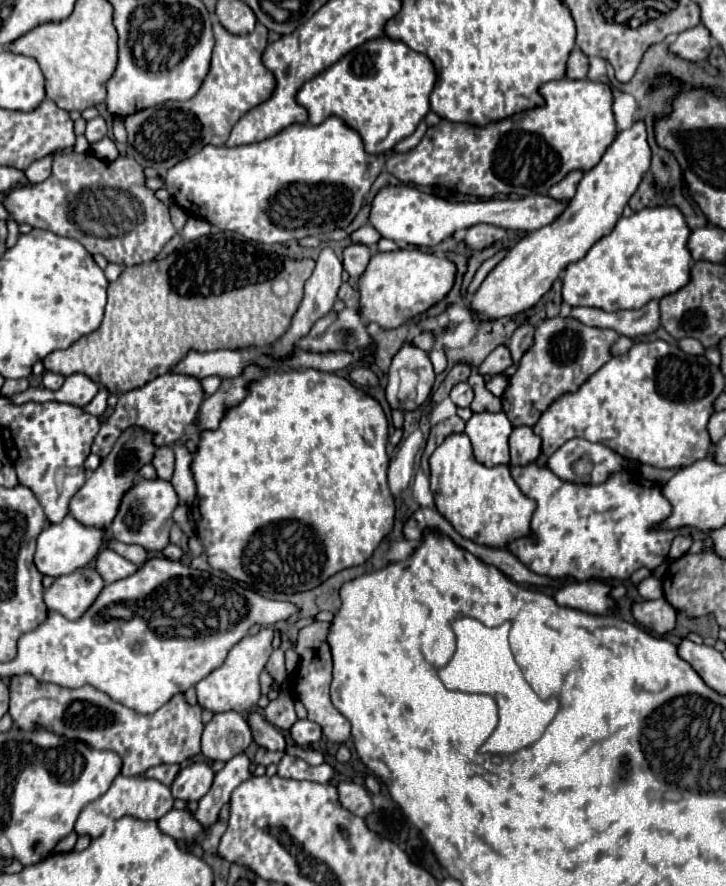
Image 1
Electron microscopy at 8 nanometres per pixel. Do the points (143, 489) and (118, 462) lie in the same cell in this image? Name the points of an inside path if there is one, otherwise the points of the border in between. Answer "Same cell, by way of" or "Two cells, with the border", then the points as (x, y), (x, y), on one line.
Two cells, with the border (108, 529), (116, 518), (125, 492), (128, 492), (129, 488), (133, 487), (137, 476), (139, 476)

